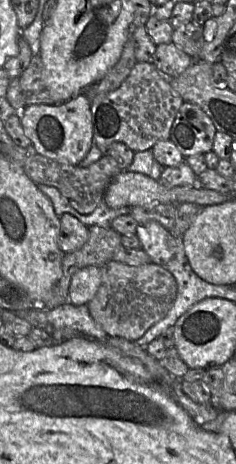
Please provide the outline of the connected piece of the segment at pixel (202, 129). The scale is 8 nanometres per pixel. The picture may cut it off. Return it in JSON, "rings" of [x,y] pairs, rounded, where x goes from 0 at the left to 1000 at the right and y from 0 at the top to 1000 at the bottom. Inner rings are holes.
{"rings":[[[780,220],[750,239],[716,302],[792,341],[894,325],[915,284],[903,263],[839,226]]]}

